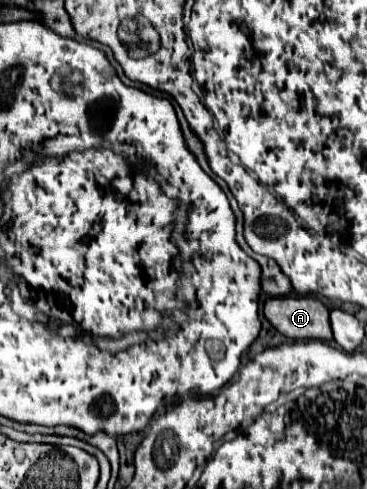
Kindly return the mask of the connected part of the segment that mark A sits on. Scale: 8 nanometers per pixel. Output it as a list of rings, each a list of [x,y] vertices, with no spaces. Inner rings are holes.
[[[273,297],[265,303],[265,317],[289,339],[333,341],[329,309],[315,297]]]

